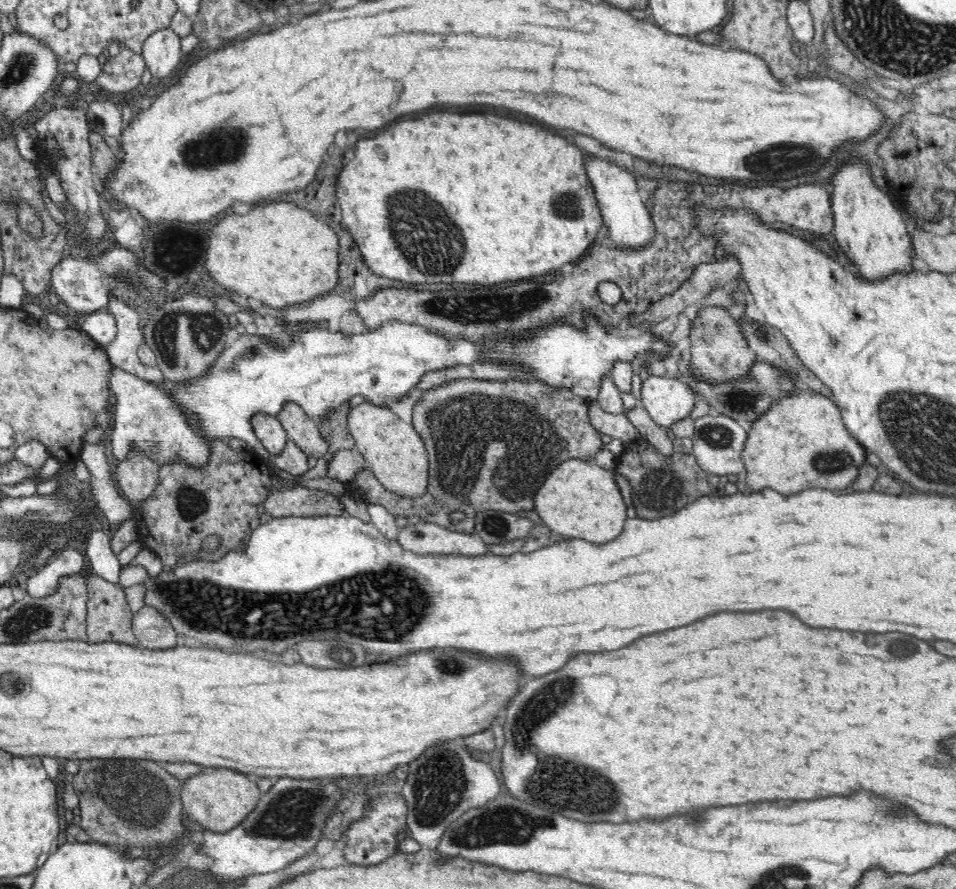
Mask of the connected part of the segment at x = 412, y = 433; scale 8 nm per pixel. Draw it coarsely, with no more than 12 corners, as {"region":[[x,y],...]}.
{"region":[[384,406],[348,416],[356,450],[388,492],[426,496],[424,440]]}

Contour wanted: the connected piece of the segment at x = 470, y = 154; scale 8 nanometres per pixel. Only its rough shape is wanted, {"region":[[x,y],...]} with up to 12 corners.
{"region":[[496,114],[360,140],[372,274],[502,284],[604,222],[582,152]]}

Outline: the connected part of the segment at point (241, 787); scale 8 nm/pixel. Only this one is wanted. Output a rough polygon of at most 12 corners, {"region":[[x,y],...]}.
{"region":[[204,768],[180,800],[200,830],[236,828],[258,808],[258,780]]}

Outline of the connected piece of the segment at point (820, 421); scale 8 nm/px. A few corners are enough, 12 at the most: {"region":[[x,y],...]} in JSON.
{"region":[[778,398],[748,426],[750,492],[848,488],[866,448],[832,398]]}

